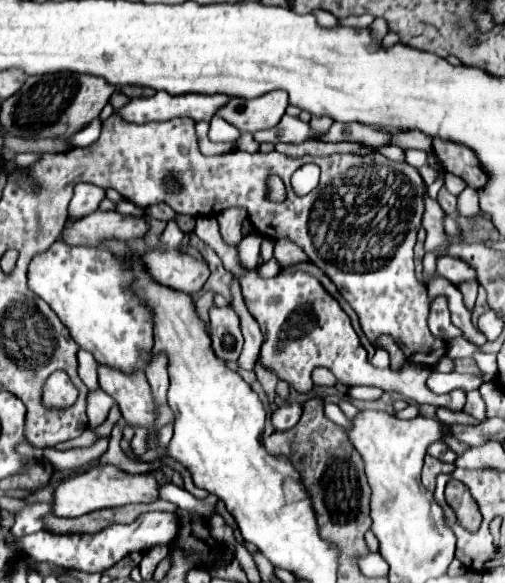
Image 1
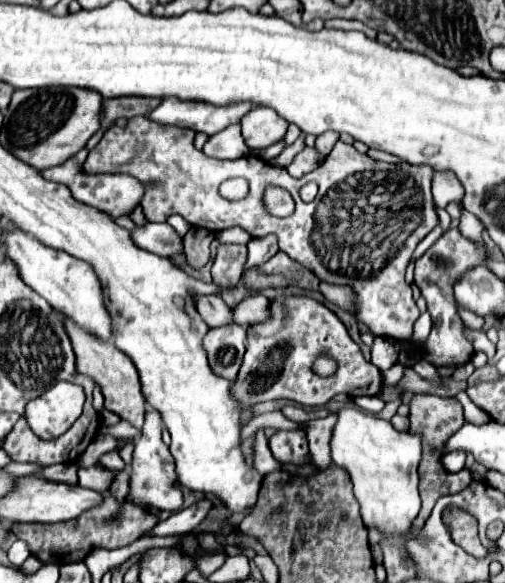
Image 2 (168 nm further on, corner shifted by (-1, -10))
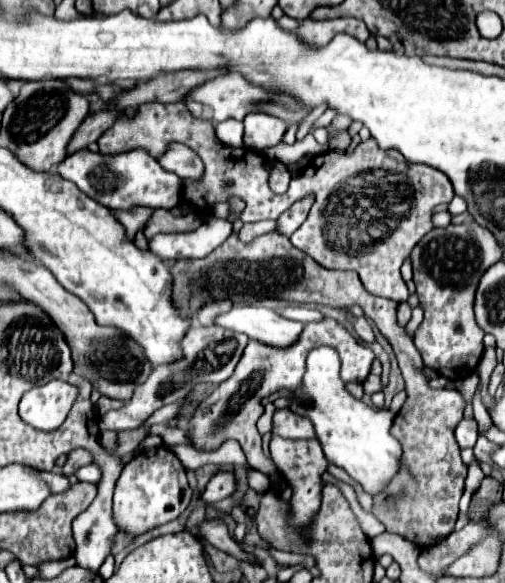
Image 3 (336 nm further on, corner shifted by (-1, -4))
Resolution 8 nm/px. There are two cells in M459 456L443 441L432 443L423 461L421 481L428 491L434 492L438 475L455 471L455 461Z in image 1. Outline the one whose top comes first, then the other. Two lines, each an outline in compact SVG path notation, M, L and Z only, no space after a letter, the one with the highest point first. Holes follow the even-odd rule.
M438 441L429 445L427 456L435 457L435 459L443 463L455 464L456 459L459 457L446 443Z
M425 456L423 468L421 472L421 481L428 491L434 492L438 475L449 474L455 471L456 465L443 463L435 459L435 457Z

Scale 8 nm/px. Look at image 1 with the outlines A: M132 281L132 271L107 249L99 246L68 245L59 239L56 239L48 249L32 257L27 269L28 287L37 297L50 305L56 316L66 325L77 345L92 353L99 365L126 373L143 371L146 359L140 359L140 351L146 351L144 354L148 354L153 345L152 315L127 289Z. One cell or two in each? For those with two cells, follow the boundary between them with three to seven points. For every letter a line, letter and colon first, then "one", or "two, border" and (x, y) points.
A: one

